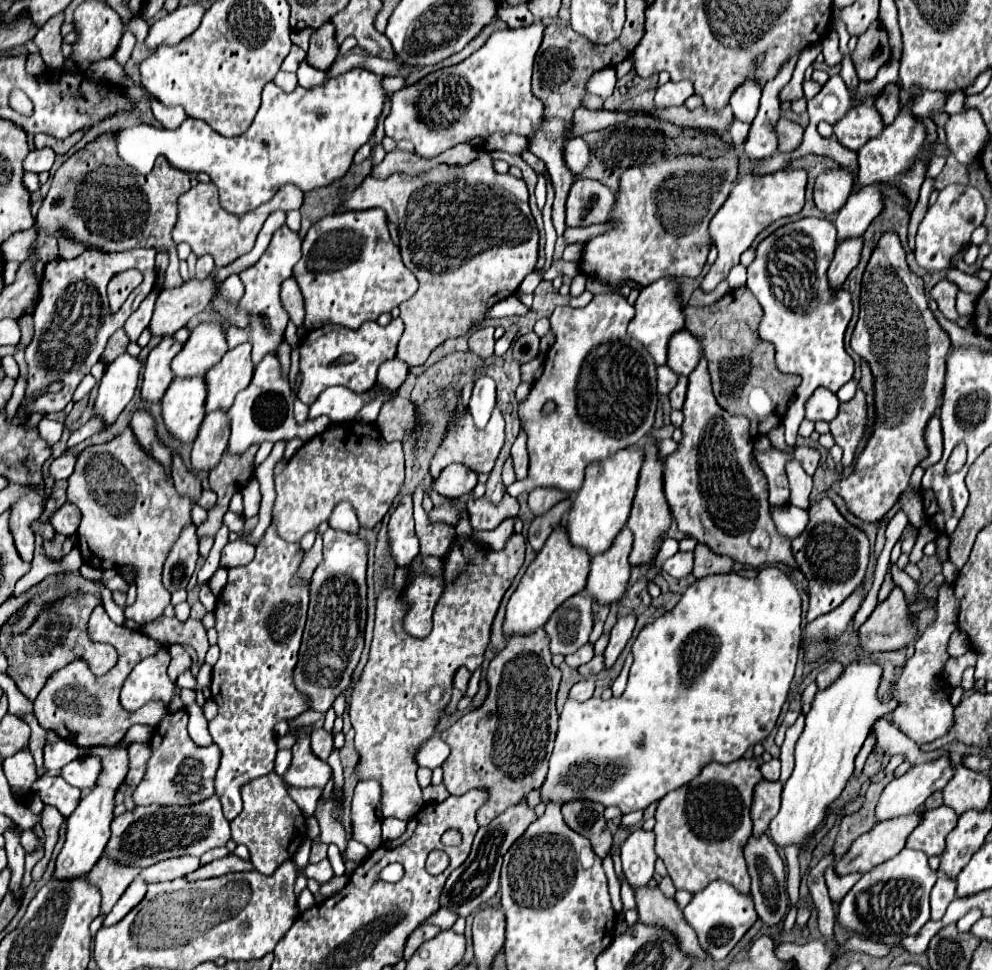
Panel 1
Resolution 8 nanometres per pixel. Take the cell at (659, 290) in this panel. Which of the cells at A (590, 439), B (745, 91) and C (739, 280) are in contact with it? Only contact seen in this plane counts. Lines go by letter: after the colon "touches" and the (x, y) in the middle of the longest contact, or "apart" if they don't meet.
A: touches (639, 340)
B: apart
C: apart

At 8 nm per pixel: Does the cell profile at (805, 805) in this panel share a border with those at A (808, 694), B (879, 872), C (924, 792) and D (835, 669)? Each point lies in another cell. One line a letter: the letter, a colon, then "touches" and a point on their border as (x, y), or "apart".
A: touches (811, 702)
B: apart
C: apart
D: touches (834, 680)

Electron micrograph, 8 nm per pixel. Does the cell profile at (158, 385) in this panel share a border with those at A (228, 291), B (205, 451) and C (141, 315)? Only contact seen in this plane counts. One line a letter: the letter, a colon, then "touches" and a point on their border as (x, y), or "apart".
A: apart
B: apart
C: apart

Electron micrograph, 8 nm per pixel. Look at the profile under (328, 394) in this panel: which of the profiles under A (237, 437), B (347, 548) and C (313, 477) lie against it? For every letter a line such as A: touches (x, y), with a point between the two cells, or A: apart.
A: touches (319, 416)
B: apart
C: touches (343, 422)

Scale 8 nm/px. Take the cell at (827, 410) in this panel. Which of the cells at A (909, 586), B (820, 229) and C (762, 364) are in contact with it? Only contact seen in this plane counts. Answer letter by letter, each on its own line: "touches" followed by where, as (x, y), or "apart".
A: apart
B: touches (813, 393)
C: apart

